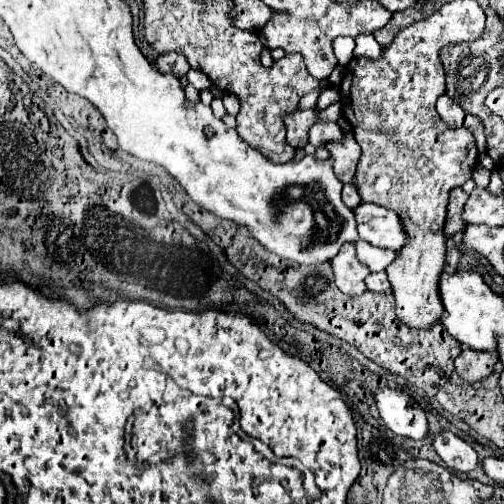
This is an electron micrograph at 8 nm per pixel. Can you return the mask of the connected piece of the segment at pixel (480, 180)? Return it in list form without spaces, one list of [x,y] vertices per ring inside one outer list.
[[[477,165],[472,173],[472,179],[477,187],[486,188],[489,184],[490,171],[483,168],[481,165]]]

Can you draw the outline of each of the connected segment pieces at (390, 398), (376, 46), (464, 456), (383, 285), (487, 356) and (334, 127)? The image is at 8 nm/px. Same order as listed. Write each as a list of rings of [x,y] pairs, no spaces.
[[[379,389],[375,393],[383,423],[395,433],[415,441],[429,439],[429,423],[419,403],[399,389]]]
[[[362,33],[355,39],[355,49],[353,51],[354,57],[368,57],[371,59],[378,59],[382,53],[381,45],[375,40],[373,34]]]
[[[441,431],[433,437],[433,447],[443,459],[443,463],[455,473],[469,473],[479,465],[475,449],[455,433]]]
[[[379,271],[379,273],[369,273],[367,275],[367,279],[365,279],[365,283],[367,283],[367,289],[369,291],[389,291],[389,279],[387,279],[387,275],[385,275],[385,271]]]
[[[465,349],[455,359],[455,369],[461,379],[473,383],[473,381],[481,381],[481,379],[489,377],[493,373],[493,367],[497,361],[499,361],[497,353],[481,353],[481,351]]]
[[[315,123],[309,129],[309,143],[313,147],[323,147],[331,141],[341,141],[343,139],[343,131],[339,129],[337,123]]]

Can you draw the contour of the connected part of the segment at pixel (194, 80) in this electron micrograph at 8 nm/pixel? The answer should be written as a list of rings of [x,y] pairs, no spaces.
[[[191,69],[191,71],[187,73],[187,81],[189,81],[195,89],[199,89],[199,91],[203,91],[203,89],[209,89],[209,87],[211,87],[209,77],[207,77],[203,71],[199,71],[199,69]]]

